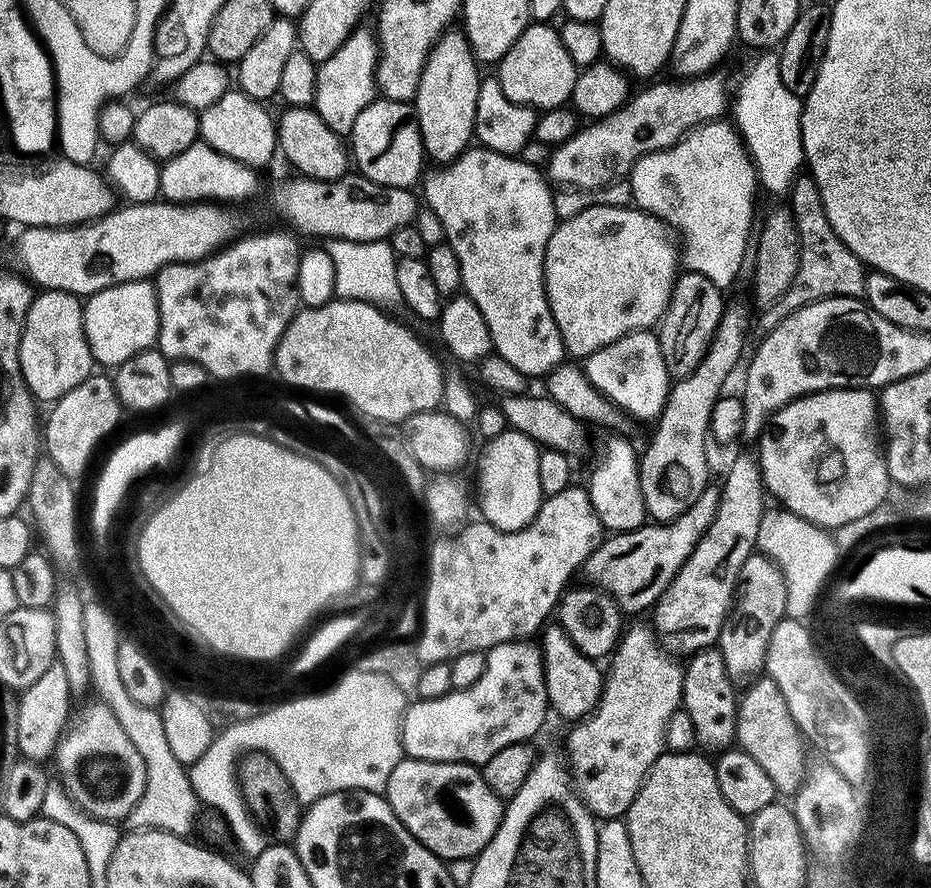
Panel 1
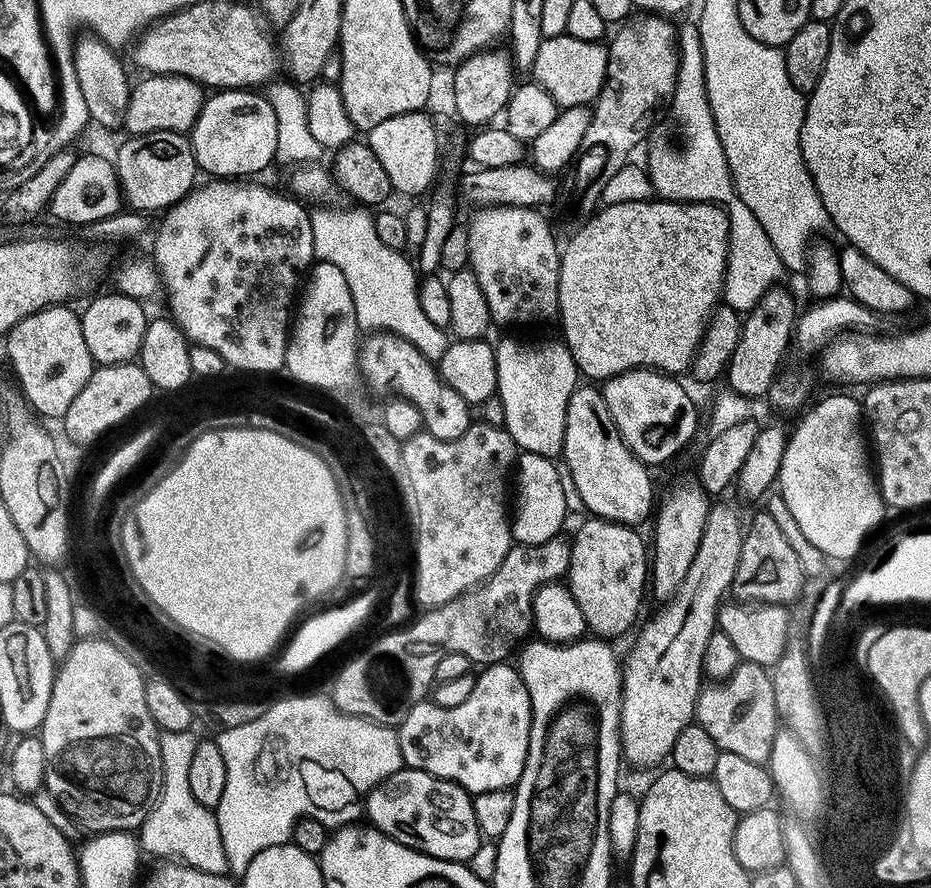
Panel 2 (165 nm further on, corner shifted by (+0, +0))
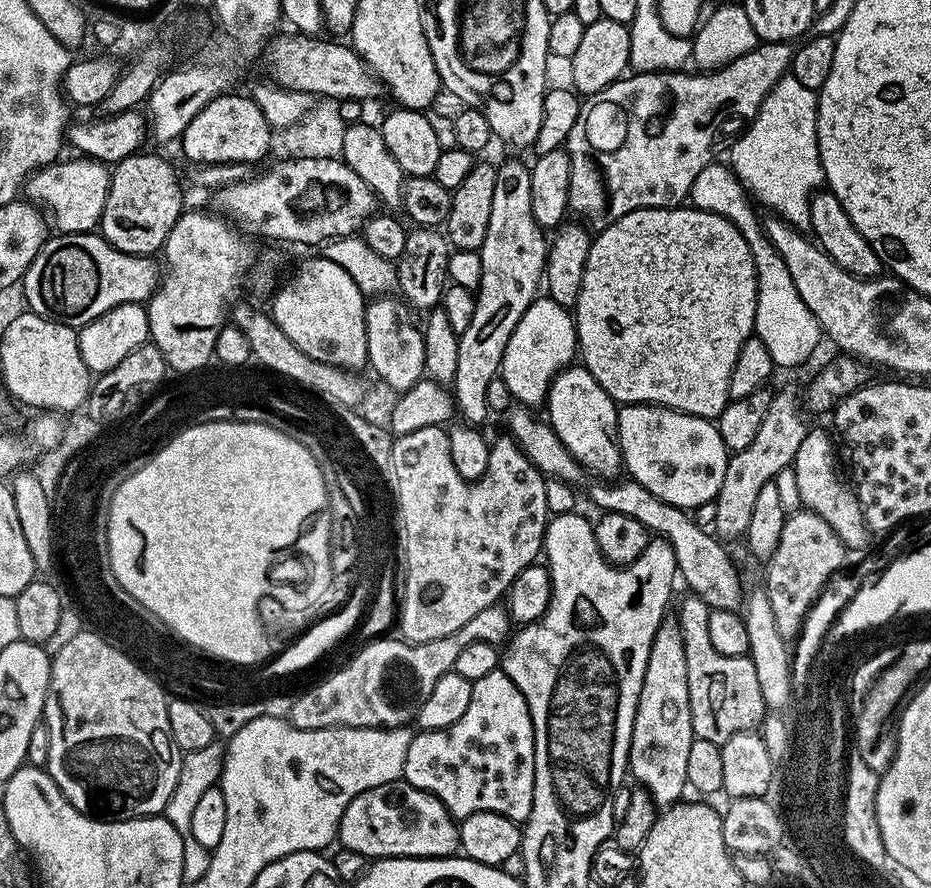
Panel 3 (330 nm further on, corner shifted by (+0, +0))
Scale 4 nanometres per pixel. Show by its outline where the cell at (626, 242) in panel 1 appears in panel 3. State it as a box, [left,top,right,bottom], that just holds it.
[574,206,756,421]

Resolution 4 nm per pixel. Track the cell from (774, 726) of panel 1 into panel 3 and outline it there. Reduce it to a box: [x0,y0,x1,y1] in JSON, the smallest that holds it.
[678,594,766,745]

